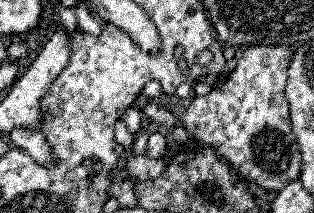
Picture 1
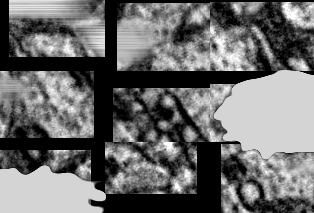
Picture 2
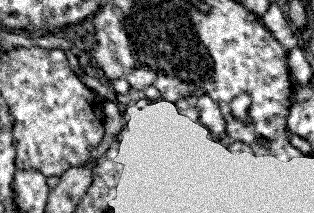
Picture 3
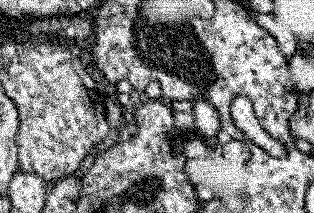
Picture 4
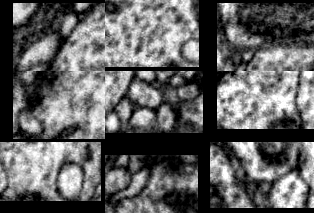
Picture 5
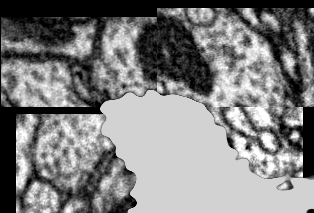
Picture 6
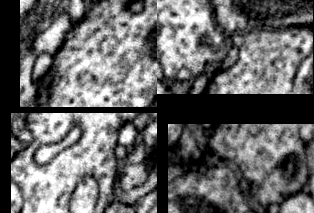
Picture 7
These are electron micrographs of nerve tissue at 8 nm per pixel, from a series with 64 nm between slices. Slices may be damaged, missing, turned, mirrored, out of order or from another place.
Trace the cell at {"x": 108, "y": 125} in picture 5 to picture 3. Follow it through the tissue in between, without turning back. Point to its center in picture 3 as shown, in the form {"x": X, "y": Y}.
{"x": 211, "y": 116}

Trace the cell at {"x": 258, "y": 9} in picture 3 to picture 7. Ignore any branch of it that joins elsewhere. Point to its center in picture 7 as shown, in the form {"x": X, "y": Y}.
{"x": 49, "y": 42}

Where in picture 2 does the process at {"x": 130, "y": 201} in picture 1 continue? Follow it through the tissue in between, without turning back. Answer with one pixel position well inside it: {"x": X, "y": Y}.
{"x": 183, "y": 180}

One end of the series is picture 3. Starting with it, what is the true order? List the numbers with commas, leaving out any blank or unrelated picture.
3, 4, 6, 7, 5, 2, 1

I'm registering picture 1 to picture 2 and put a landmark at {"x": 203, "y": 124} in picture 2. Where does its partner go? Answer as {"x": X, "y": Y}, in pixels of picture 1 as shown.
{"x": 118, "y": 108}

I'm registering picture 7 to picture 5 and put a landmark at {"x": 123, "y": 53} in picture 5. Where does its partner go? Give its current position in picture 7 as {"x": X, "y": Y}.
{"x": 154, "y": 58}

